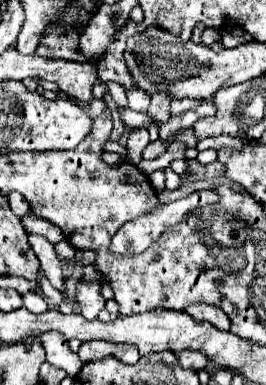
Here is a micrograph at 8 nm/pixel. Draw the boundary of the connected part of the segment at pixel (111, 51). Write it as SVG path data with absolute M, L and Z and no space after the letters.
M113 42L101 60L97 60L97 74L99 74L99 80L101 82L117 82L125 88L129 86L135 86L135 82L131 80L131 74L125 66L125 60L123 60L123 42Z

